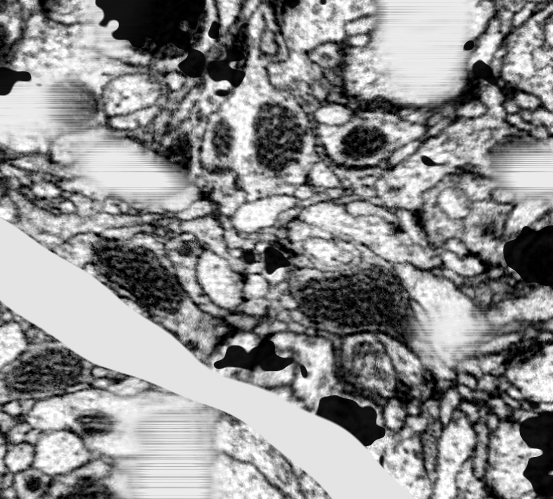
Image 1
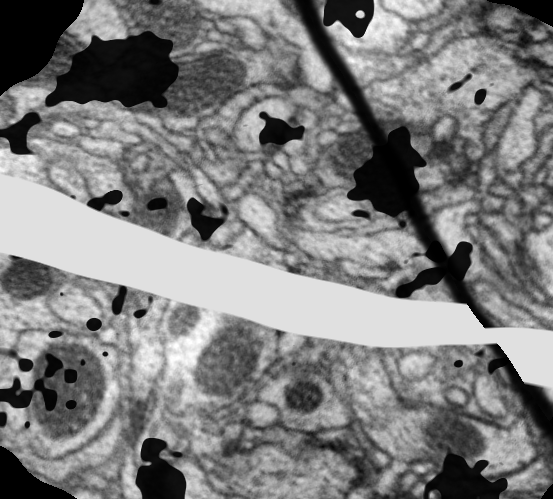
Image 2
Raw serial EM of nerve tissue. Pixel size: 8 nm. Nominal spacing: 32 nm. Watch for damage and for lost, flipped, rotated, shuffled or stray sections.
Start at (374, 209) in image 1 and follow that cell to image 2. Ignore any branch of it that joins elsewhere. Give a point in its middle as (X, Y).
(354, 269)

